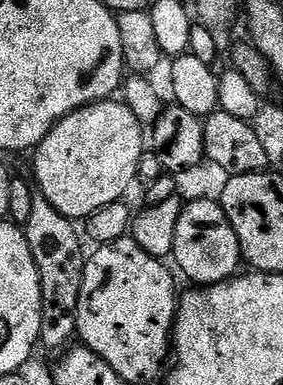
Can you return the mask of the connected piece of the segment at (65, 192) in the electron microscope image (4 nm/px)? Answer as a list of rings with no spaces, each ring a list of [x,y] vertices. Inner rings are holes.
[[[119,99],[95,101],[91,105],[81,107],[65,119],[61,119],[45,135],[45,139],[34,150],[35,179],[34,184],[38,192],[61,211],[61,215],[72,219],[86,219],[93,211],[105,207],[114,201],[122,201],[128,195],[127,188],[136,184],[139,175],[139,160],[145,152],[143,145],[143,131],[145,125],[139,121],[130,107]]]

